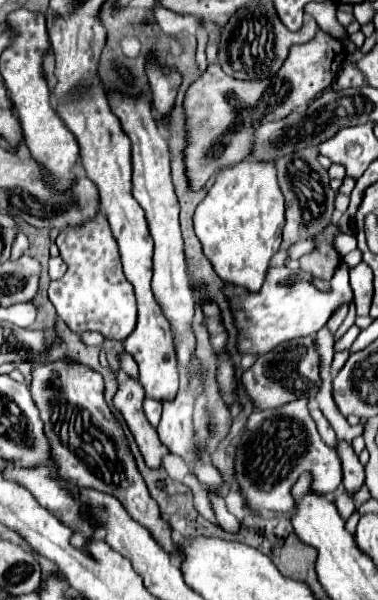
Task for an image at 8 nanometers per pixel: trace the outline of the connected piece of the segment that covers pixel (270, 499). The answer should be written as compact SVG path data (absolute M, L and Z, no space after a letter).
M296 399L294 403L286 403L278 409L254 411L248 417L246 429L240 437L240 445L236 447L234 471L246 505L254 513L292 513L292 487L302 473L310 471L310 489L320 495L332 493L342 481L342 463L338 459L338 453L320 439L316 423L306 411L306 405L308 399Z

